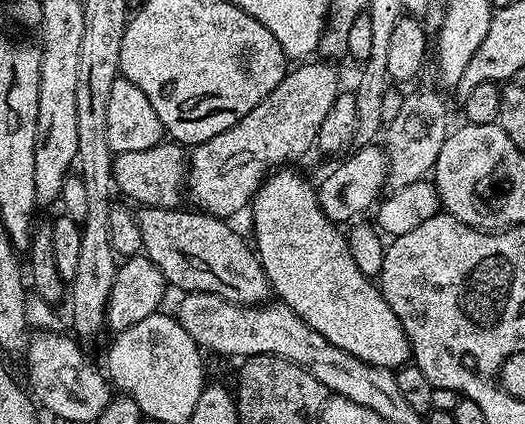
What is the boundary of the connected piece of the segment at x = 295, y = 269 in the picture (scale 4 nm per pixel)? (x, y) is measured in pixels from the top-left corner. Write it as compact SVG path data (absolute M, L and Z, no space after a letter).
M281 167L265 177L250 202L252 229L256 232L254 249L271 292L314 327L322 339L342 347L362 363L393 371L409 364L406 331L398 323L398 315L390 311L390 303L373 280L358 271L347 236L339 233L337 222L321 211L314 185L292 169Z

